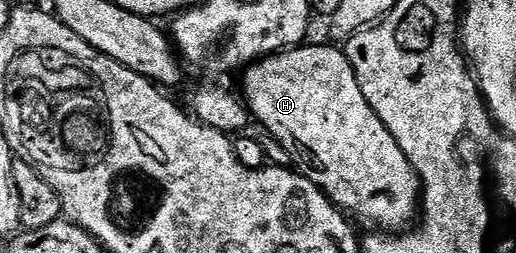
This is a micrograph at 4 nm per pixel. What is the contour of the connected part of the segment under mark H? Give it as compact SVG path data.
M308 46L268 55L243 72L242 98L251 118L255 122L257 119L264 126L263 130L286 149L291 166L319 187L341 211L349 216L356 215L357 224L360 222L368 227L364 229L376 233L403 232L417 218L418 204L422 199L420 179L408 161L408 154L402 153L400 143L394 141L390 129L386 129L378 113L370 109L368 96L358 85L358 77L347 54L341 48L339 51L336 47Z

